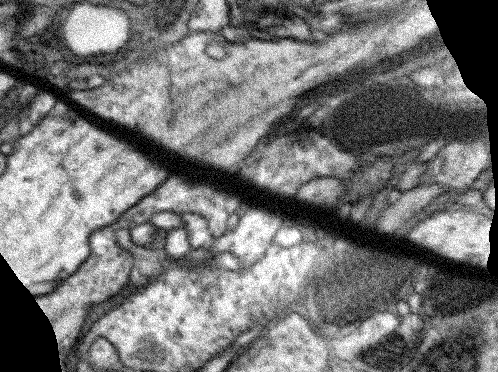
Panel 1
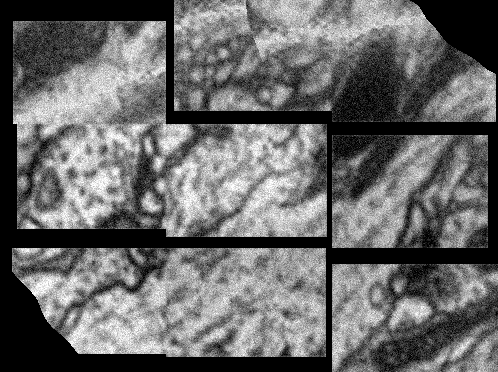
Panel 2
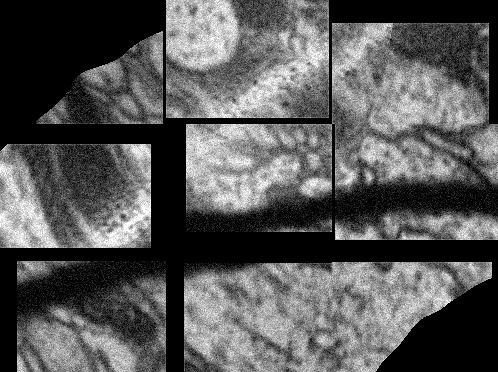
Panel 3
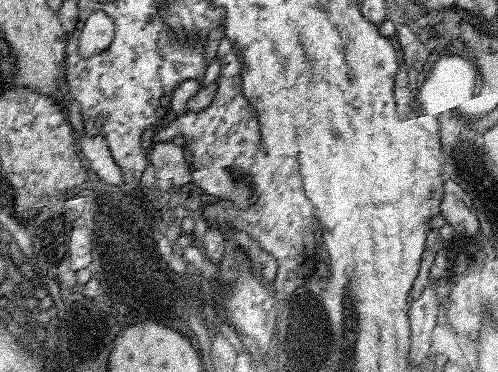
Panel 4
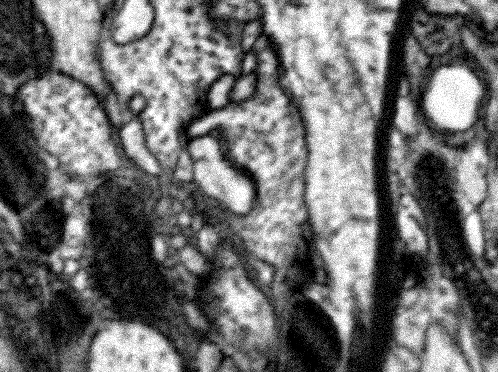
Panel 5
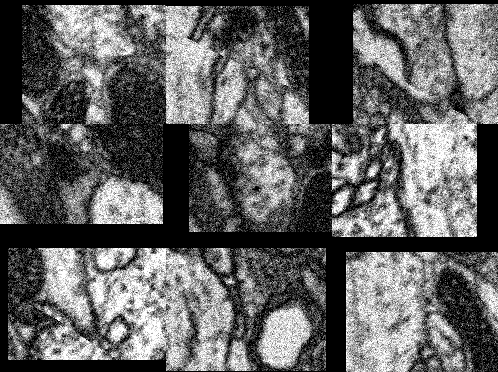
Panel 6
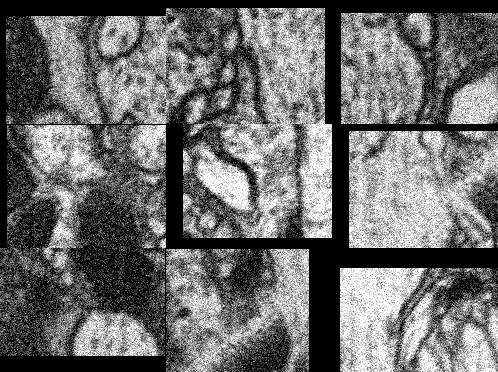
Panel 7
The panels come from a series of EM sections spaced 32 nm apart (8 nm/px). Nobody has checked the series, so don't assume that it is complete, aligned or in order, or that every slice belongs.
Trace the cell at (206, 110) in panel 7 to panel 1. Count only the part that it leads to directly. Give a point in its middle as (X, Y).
(178, 243)

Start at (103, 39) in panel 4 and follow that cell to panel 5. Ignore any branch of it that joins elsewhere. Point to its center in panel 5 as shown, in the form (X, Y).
(141, 16)

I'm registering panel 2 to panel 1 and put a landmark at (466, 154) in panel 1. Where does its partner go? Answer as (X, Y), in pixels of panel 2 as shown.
(384, 5)

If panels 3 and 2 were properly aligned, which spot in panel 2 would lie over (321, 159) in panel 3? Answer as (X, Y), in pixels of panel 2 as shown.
(189, 98)

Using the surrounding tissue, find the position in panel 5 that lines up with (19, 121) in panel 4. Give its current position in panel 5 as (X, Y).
(53, 102)

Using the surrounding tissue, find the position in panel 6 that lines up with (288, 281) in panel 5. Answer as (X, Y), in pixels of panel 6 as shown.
(314, 154)

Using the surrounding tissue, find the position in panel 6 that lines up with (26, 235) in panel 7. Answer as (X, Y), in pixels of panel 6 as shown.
(60, 119)

